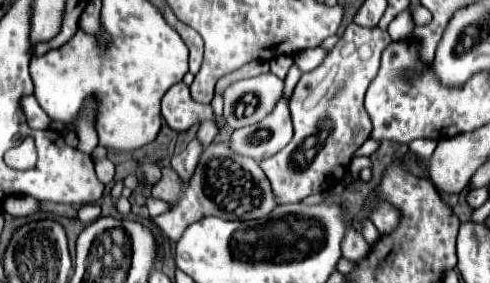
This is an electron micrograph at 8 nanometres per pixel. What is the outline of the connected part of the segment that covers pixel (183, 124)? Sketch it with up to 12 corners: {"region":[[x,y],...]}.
{"region":[[184,82],[162,98],[162,116],[174,130],[214,118]]}

